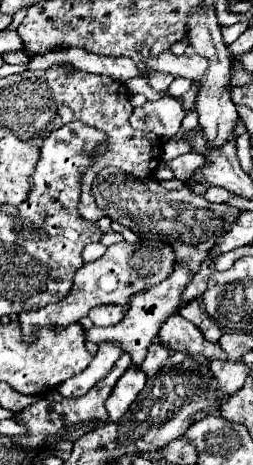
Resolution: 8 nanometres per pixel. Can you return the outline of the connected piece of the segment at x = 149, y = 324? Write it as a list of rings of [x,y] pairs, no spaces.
[[[176,262],[172,274],[162,280],[158,286],[152,286],[148,290],[142,290],[138,294],[134,294],[128,302],[128,312],[124,314],[124,318],[114,324],[112,328],[96,328],[96,330],[88,330],[86,332],[86,340],[88,342],[112,342],[112,344],[120,344],[122,352],[130,354],[132,358],[132,366],[140,368],[142,360],[146,358],[148,346],[152,344],[152,338],[158,334],[158,326],[162,324],[162,318],[166,318],[166,314],[172,314],[180,302],[182,302],[182,292],[186,290],[188,282],[190,282],[192,274],[190,268],[184,262]]]

